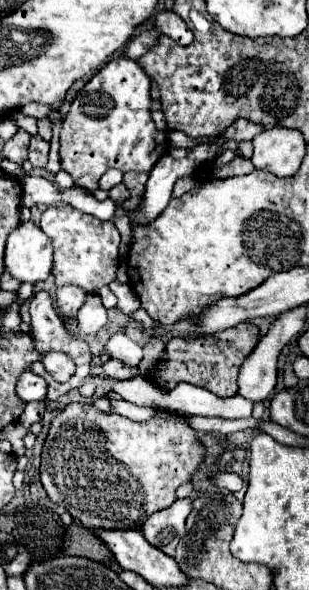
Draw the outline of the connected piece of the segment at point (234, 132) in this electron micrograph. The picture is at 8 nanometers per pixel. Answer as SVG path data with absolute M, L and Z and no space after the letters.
M237 119L229 129L225 129L225 131L221 133L221 139L241 143L241 141L251 141L251 139L253 139L255 135L259 135L261 131L263 131L261 125L249 123L247 119Z

